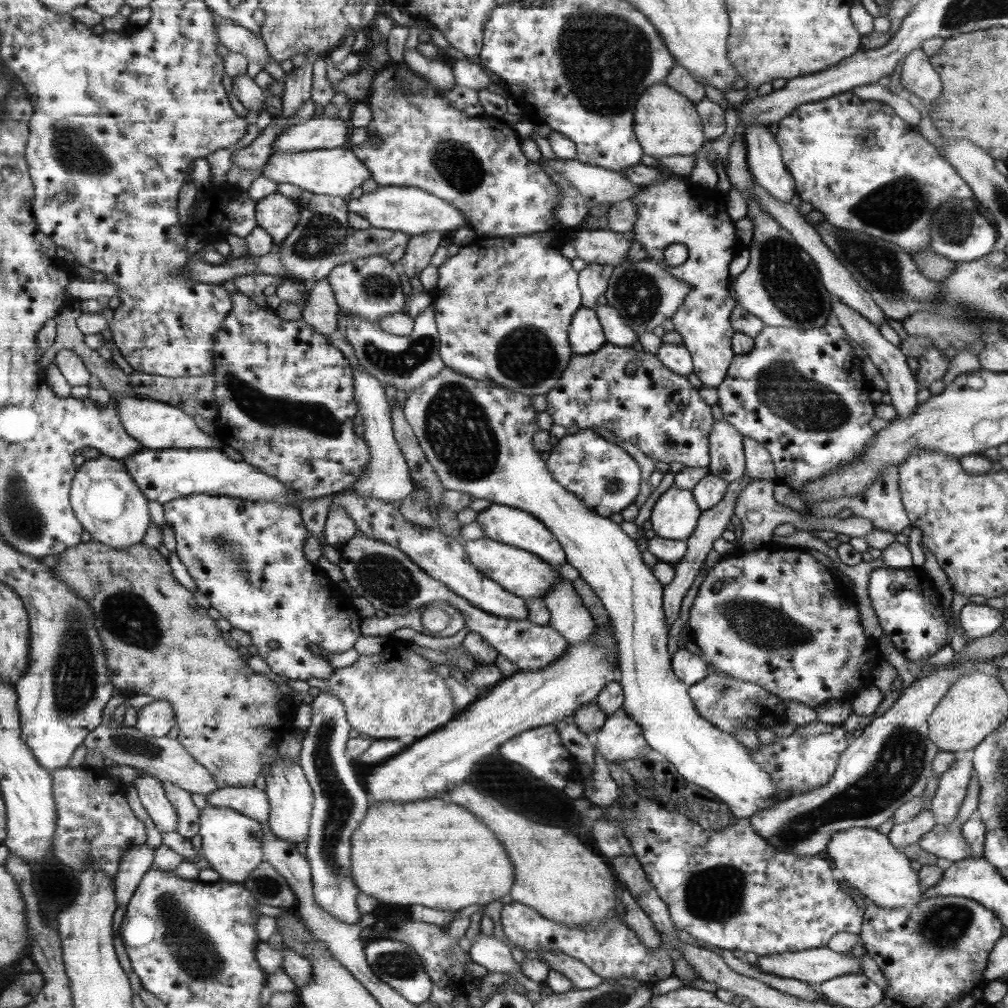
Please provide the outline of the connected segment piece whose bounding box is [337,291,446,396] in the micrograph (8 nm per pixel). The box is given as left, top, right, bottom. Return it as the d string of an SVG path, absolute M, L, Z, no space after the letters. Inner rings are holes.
M428 291L432 300L430 304L416 316L413 329L408 336L394 336L384 332L378 323L370 322L360 315L351 315L348 311L338 311L337 329L354 347L354 354L366 372L375 376L386 388L390 383L396 390L408 393L434 375L438 375L442 367L446 367L439 353L439 332L435 315L437 306L433 292Z

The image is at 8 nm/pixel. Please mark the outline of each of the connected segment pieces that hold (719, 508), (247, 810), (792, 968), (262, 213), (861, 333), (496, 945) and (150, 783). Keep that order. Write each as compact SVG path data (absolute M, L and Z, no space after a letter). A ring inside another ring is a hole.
M747 473L736 480L730 481L728 494L726 494L725 498L711 509L701 512L701 518L698 521L696 531L693 533L693 536L690 536L690 539L685 541L687 544L685 555L680 561L675 563L675 576L670 584L664 586L664 609L668 628L674 624L675 620L678 620L682 601L688 589L692 586L693 580L698 576L698 573L701 572L706 556L712 552L712 545L716 540L722 537L728 524L731 523L730 518L735 514L736 501L740 491L744 490L747 484L752 481L753 478Z
M218 787L205 794L207 806L231 808L254 820L267 822L270 805L264 790L257 787Z
M827 947L758 957L753 966L764 974L794 979L813 986L846 973L862 973L859 958L838 954Z
M277 193L257 202L256 215L257 226L270 233L275 246L283 246L301 220L297 201Z
M832 297L832 298L836 298L836 301L832 302L832 312L834 313L834 316L836 316L836 318L838 318L841 327L845 330L845 333L848 334L848 336L850 336L850 338L852 338L852 340L854 340L854 342L856 342L856 344L858 344L858 346L860 346L860 348L862 348L862 350L864 350L864 352L866 352L866 354L868 354L870 360L872 360L872 362L875 364L876 368L878 368L878 370L880 371L880 374L882 374L882 376L884 377L884 380L886 380L886 382L888 383L888 393L890 394L890 396L892 397L892 406L895 408L895 410L897 411L897 415L895 417L896 420L900 420L902 418L908 418L908 416L914 416L914 411L916 411L916 408L918 408L918 400L917 400L917 393L918 393L918 381L916 380L916 378L914 378L914 374L912 374L912 370L910 369L910 367L908 367L908 362L906 361L906 356L902 353L902 351L900 351L900 346L895 346L894 344L890 343L887 339L885 339L882 334L880 333L880 329L879 327L876 327L876 325L873 322L870 322L866 317L863 317L859 312L856 312L856 310L854 310L850 305L847 305L844 301L841 301L840 299L838 299L837 297Z
M482 931L478 932L469 955L473 962L484 966L489 972L510 972L509 980L518 981L518 984L521 984L527 992L538 995L540 988L544 985L530 980L521 970L521 967L517 965L510 948L494 935L490 936Z
M147 774L137 777L132 785L138 789L142 806L146 809L148 816L152 818L152 822L159 832L177 830L179 826L178 812L169 797L165 795L161 781Z

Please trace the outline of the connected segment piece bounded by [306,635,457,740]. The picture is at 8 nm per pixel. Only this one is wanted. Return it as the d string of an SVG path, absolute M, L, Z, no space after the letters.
M391 635L388 639L380 653L360 656L352 666L336 670L330 679L309 678L306 681L309 686L319 688L322 693L332 693L343 700L348 722L354 730L361 733L361 736L378 740L400 739L404 736L422 738L424 734L432 734L435 730L442 729L445 724L457 717L453 698L445 680L438 676L432 662L410 649L406 643L408 640L400 640Z

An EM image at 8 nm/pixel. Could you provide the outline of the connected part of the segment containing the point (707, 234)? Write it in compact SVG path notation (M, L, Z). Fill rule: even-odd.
M671 173L665 174L665 178L659 180L659 182L642 187L640 193L630 197L635 207L638 207L639 217L629 236L633 236L634 239L643 244L644 250L648 250L650 259L656 261L658 266L686 282L691 288L679 311L671 320L675 330L684 339L683 345L690 351L693 360L693 373L701 380L704 387L714 389L724 382L730 363L733 362L736 355L732 343L733 336L736 333L736 329L732 325L732 314L734 307L738 304L735 300L732 300L729 293L732 282L729 264L732 262L732 258L740 252L740 248L738 248L738 242L736 242L737 230L734 230L734 222L730 220L730 216L726 212L726 196L727 194L714 188L702 190L700 198L696 198L690 192L690 186ZM671 244L684 244L688 248L688 258L684 264L668 266L668 262L664 258L664 250Z

